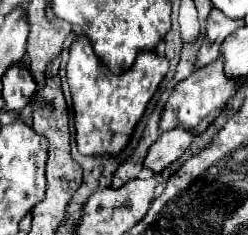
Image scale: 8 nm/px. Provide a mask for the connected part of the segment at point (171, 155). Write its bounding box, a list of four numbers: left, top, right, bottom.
[143,129,193,173]

